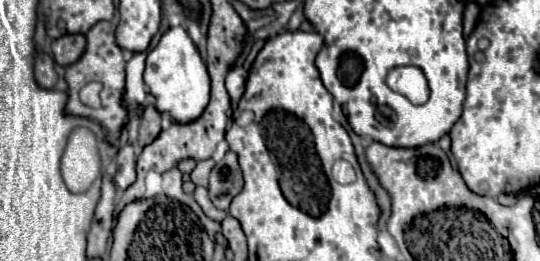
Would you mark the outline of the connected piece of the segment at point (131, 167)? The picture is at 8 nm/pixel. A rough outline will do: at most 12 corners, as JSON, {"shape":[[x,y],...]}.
{"shape":[[131,145],[117,153],[113,177],[119,191],[135,181],[135,153]]}

